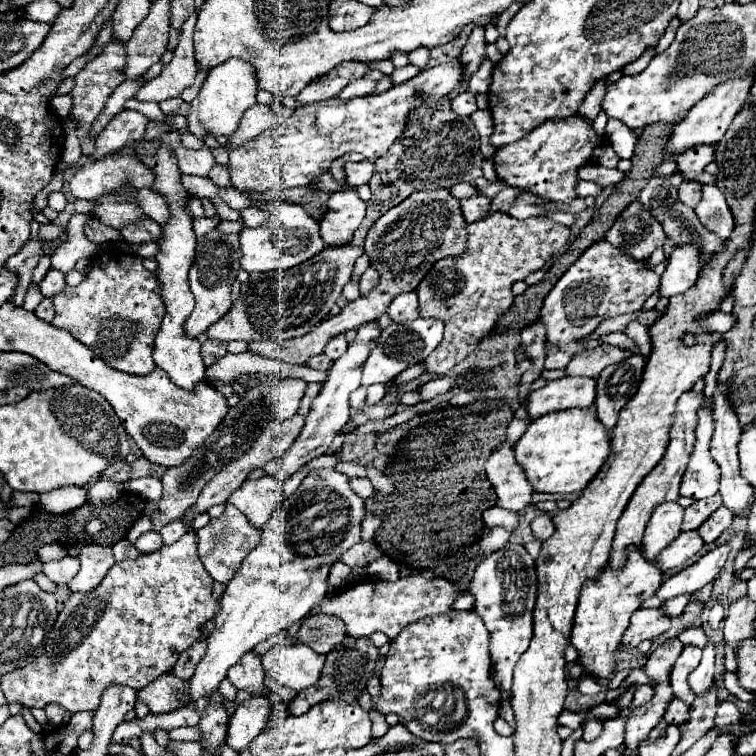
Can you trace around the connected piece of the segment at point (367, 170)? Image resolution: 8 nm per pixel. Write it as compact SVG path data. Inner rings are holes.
M362 160L362 162L348 162L344 166L344 172L346 172L346 182L350 186L362 186L362 184L370 182L376 168L370 160Z

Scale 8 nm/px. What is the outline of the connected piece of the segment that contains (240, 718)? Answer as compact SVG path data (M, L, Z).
M252 696L244 700L236 708L236 714L230 718L226 744L236 752L246 750L250 742L264 730L270 718L270 710L272 710L272 702L268 696Z

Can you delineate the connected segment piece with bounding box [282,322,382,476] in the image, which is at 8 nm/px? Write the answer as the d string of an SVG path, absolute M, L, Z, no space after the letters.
M370 322L370 324L364 324L362 328L358 328L356 338L348 344L348 350L328 370L328 380L322 384L320 394L312 402L312 410L310 410L310 414L306 418L306 426L304 426L302 434L296 438L296 442L290 446L290 450L286 450L286 454L282 458L282 470L286 472L286 476L294 476L310 460L314 460L316 456L326 454L328 448L330 448L330 444L332 444L332 440L334 440L334 436L338 432L342 432L344 424L350 418L348 396L350 396L352 390L356 390L360 386L362 364L370 356L370 352L372 352L370 344L378 340L378 334L382 334L382 328L378 326L378 322Z

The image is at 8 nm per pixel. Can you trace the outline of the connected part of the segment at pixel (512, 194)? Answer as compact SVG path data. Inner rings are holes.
M504 188L498 196L496 196L496 200L492 200L492 204L490 204L490 212L486 214L486 216L490 216L490 214L494 214L494 212L498 212L498 210L506 210L508 206L510 206L510 202L514 200L514 198L518 198L520 194L524 194L526 190L518 190L518 188Z

